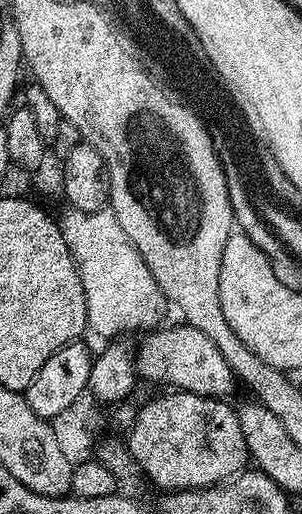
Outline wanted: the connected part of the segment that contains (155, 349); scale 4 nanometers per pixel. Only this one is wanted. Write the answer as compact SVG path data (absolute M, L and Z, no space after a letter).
M185 324L177 325L155 328L143 337L146 339L142 343L137 343L136 373L139 379L143 383L159 382L160 385L166 386L162 388L173 388L183 394L195 394L201 398L229 399L231 397L229 394L233 392L234 386L236 387L236 379L232 368L228 368L228 360L224 360L224 356L220 356L220 348L216 348L216 344L212 344L212 340L208 340L208 336L204 336L204 332Z

